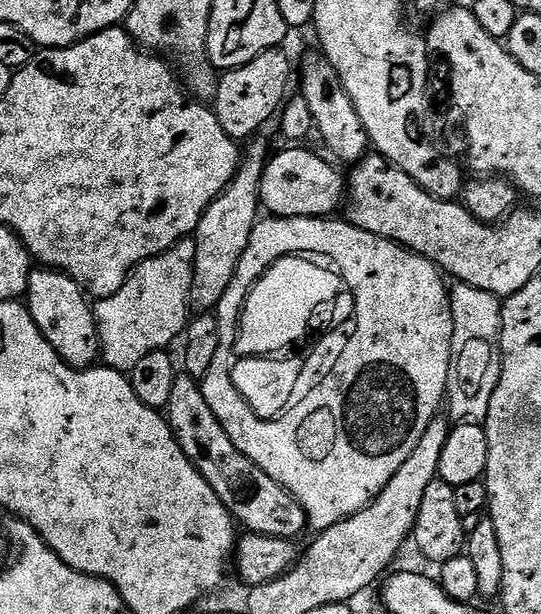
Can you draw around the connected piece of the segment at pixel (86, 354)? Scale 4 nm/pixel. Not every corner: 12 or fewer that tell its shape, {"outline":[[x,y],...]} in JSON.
{"outline":[[34,268],[24,301],[65,363],[98,361],[97,316],[75,280]]}

